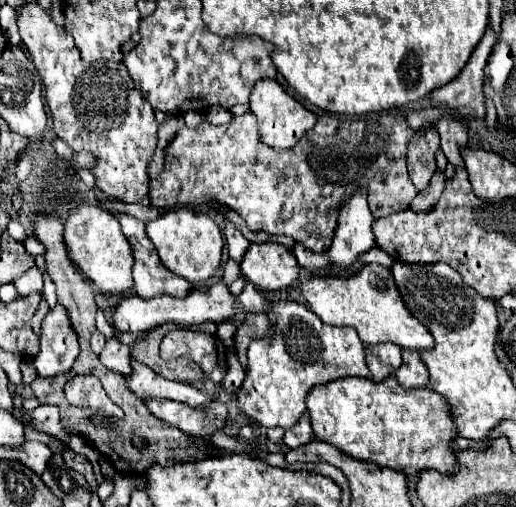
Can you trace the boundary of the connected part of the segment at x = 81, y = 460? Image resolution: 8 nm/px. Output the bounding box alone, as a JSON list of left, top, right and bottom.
[64,451,96,491]

